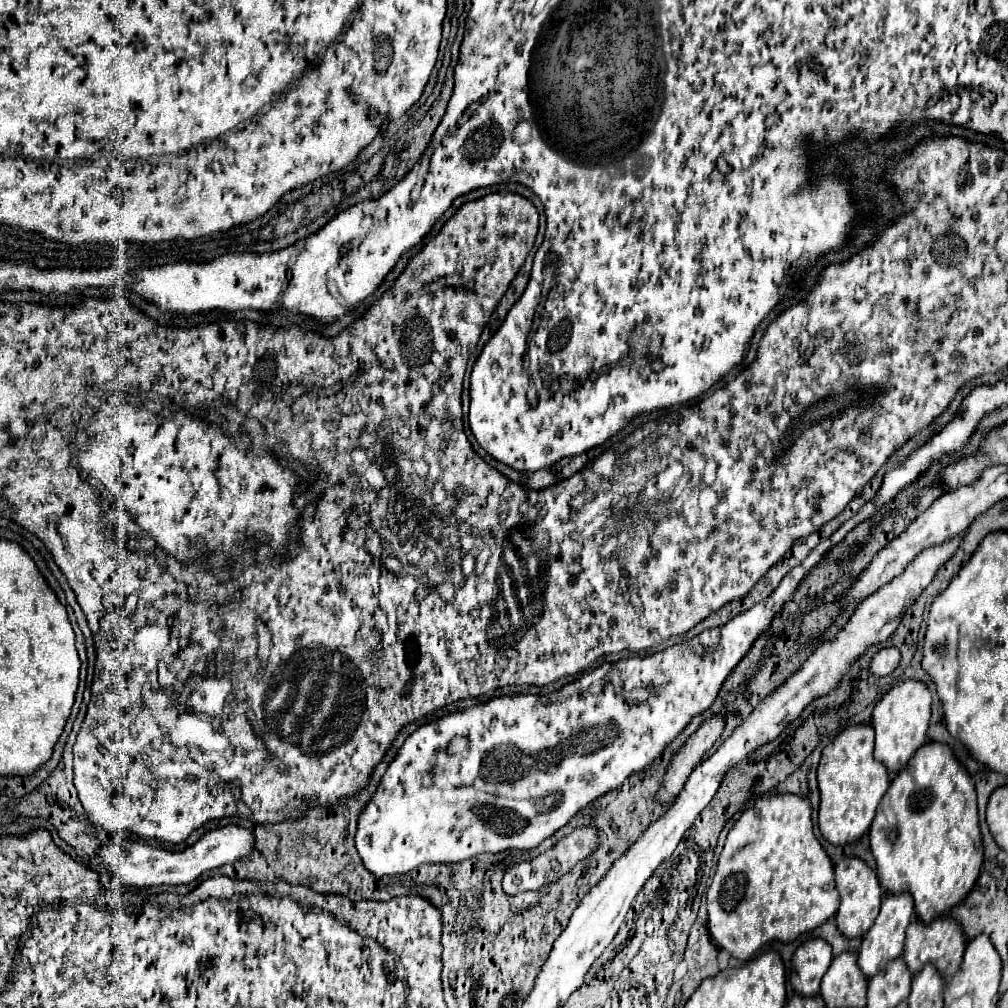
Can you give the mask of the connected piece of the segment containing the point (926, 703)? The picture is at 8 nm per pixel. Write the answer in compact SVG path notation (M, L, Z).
M904 680L896 684L874 706L872 712L872 726L876 730L874 756L888 768L890 776L896 776L908 764L912 754L926 742L926 730L932 716L930 706L932 706L932 694L928 686L920 680Z

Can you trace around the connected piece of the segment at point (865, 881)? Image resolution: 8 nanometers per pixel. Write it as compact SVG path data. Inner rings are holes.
M860 858L840 860L836 864L834 872L836 872L836 890L840 892L840 908L838 908L838 914L836 914L838 930L846 938L864 936L870 930L870 926L874 924L878 910L880 910L880 902L882 902L882 886L878 882L878 876Z

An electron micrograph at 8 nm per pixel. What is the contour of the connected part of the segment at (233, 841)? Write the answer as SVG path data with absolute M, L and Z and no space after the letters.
M224 826L206 832L194 846L186 848L184 852L168 852L164 848L146 846L142 842L130 842L130 844L108 844L100 848L100 856L108 864L108 870L116 880L128 886L148 888L148 886L180 886L190 884L204 872L216 870L226 864L236 864L246 860L254 852L254 834L250 830L238 828L238 826Z

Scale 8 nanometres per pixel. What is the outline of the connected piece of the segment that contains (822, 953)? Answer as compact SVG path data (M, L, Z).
M822 938L806 940L792 956L790 984L802 996L814 996L820 990L822 976L830 968L832 948Z

